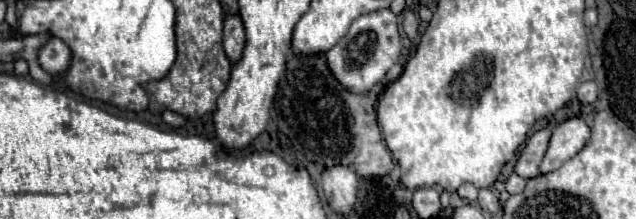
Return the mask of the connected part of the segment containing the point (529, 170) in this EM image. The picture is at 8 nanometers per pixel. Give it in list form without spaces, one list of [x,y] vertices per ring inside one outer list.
[[[550,126],[538,130],[532,134],[532,138],[526,142],[522,154],[518,156],[518,162],[516,162],[516,168],[514,172],[522,178],[534,178],[538,176],[538,166],[546,154],[546,148],[548,148],[548,140],[550,140]]]

